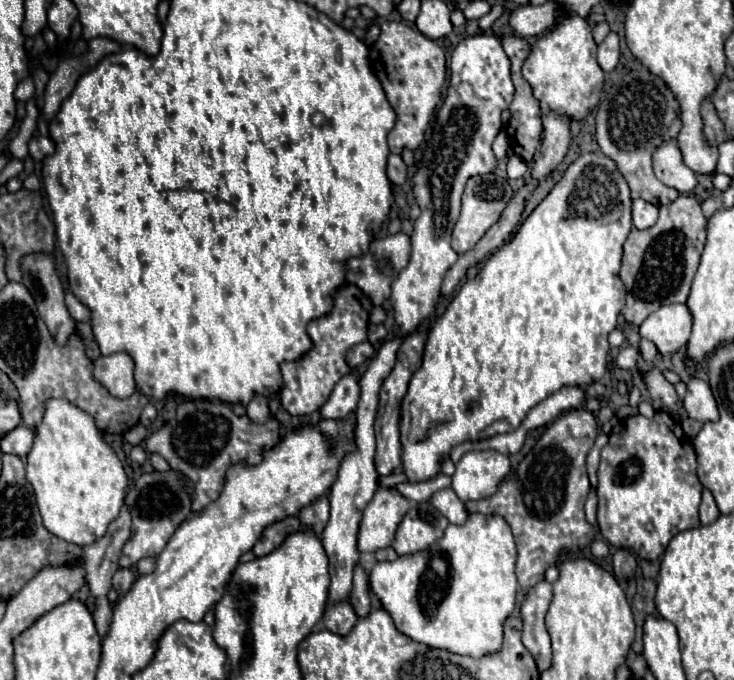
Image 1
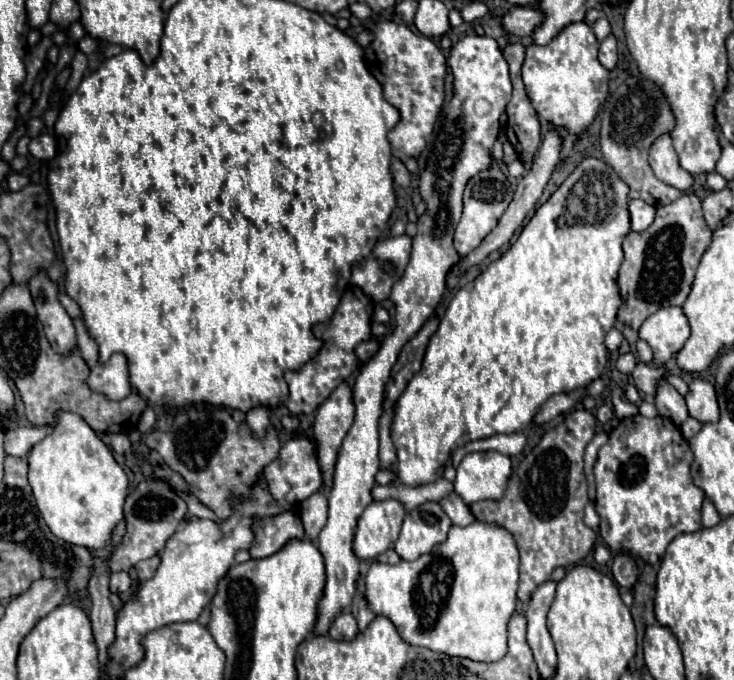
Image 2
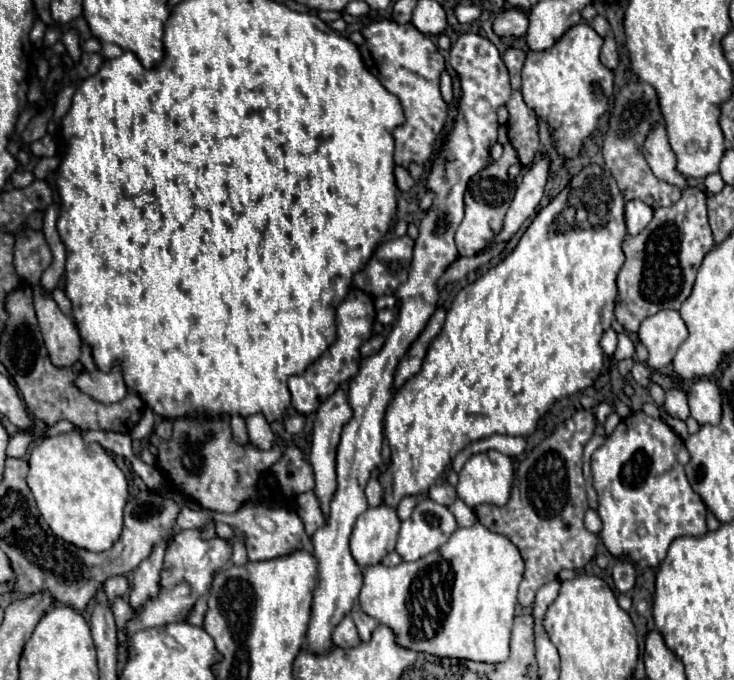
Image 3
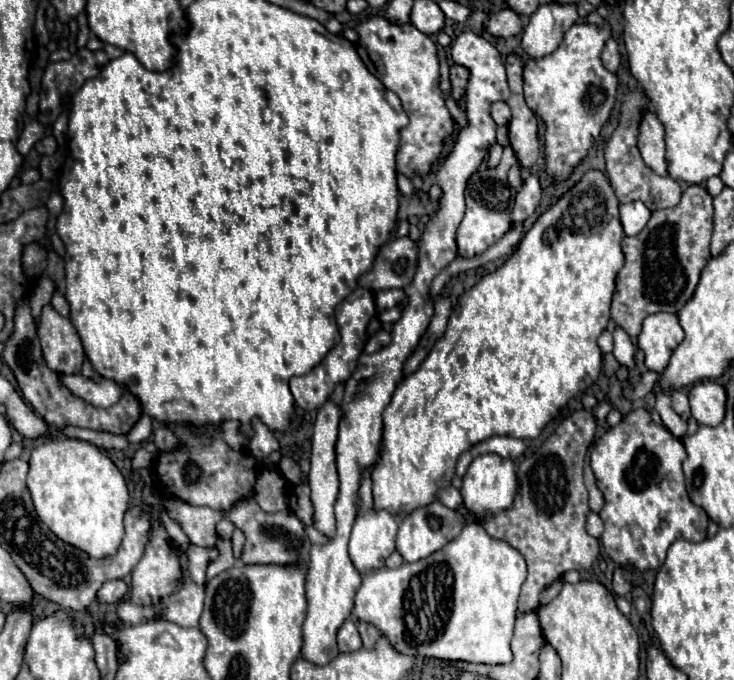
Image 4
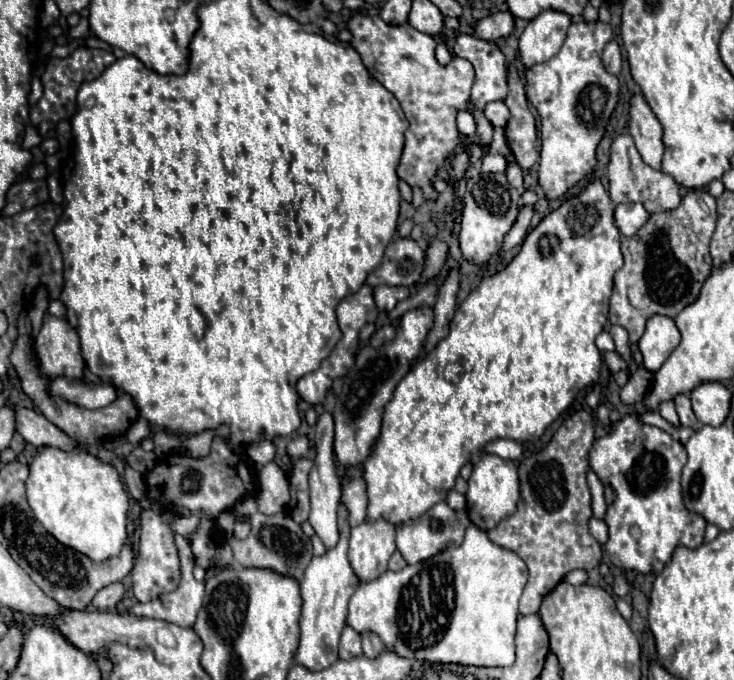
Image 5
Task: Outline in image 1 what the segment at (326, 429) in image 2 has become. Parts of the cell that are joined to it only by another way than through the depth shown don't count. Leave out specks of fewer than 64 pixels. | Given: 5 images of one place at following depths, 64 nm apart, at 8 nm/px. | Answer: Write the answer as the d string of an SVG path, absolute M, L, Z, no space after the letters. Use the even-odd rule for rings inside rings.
M356 374L344 376L332 390L328 402L320 408L320 416L324 420L346 420L348 414L356 410L358 396L360 396L360 386Z

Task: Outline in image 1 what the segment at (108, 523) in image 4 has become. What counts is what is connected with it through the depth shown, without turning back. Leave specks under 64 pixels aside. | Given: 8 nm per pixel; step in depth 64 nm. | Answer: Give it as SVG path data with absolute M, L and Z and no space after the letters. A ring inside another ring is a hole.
M48 400L42 424L36 428L34 446L28 454L26 478L34 488L44 526L58 538L88 546L100 540L108 524L124 506L128 478L114 450L104 442L90 414L68 404Z

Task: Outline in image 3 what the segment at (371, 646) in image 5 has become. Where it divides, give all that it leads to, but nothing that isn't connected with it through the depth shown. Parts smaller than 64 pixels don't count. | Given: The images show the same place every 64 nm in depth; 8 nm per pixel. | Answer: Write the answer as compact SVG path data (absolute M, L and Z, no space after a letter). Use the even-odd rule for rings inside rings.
M358 604L352 608L350 616L352 616L352 620L356 622L356 628L358 628L360 638L362 638L364 642L368 642L368 640L372 638L372 632L376 630L378 622L376 622L376 620L372 620L370 616L364 616L364 612L360 612L360 606L358 606Z

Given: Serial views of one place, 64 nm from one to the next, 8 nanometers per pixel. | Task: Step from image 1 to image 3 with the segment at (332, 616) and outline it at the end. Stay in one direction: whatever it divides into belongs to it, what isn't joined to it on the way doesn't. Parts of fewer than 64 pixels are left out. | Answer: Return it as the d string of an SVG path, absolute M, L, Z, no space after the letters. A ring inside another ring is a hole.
M346 616L334 630L332 634L332 640L338 648L354 648L360 644L360 636L356 632L356 626L354 626L354 620L350 616Z

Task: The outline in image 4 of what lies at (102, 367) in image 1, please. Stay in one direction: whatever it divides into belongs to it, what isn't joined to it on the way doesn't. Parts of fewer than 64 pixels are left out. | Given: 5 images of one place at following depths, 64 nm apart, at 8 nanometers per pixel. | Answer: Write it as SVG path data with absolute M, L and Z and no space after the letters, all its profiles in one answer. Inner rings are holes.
M82 374L62 376L60 382L76 398L82 398L84 402L88 402L96 408L108 408L108 406L116 404L120 400L120 392L122 392L122 388L114 380L106 380L106 378L90 380L90 378L84 378Z

